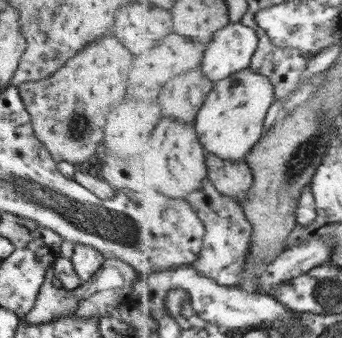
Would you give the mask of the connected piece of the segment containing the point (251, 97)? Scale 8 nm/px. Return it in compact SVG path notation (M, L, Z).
M248 67L226 79L215 82L196 119L196 131L207 152L230 161L246 160L246 157L263 140L264 119L276 100L275 85L270 77L256 73Z

